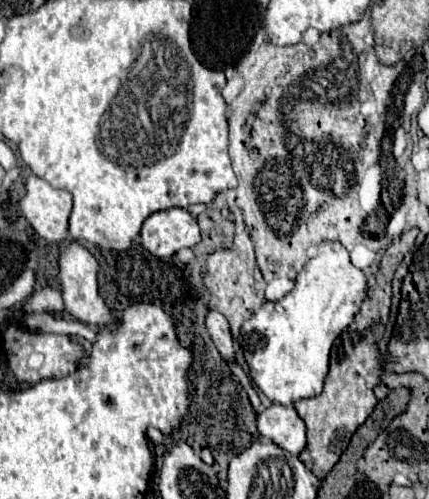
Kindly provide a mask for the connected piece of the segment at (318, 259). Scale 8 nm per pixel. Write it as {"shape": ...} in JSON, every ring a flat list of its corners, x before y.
{"shape":[[323,241,317,255,297,275,293,291,279,301,265,303,241,327,237,341,251,367,253,383,279,405,319,395,329,371,333,341,353,321,365,299,365,273,351,263,349,251,339,241]]}

